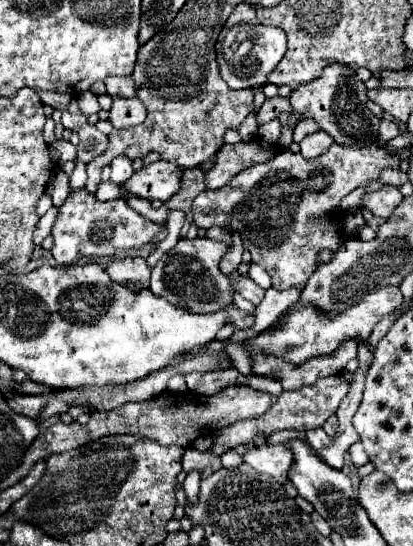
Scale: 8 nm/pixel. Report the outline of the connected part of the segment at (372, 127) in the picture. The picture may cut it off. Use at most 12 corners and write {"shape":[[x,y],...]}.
{"shape":[[331,62],[297,86],[289,116],[337,144],[379,146],[379,118],[355,70]]}

